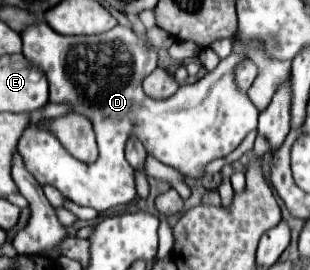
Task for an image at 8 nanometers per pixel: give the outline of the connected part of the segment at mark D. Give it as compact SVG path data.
M38 20L22 30L22 54L38 66L50 84L50 102L54 104L68 104L74 114L84 114L96 132L98 142L98 160L94 164L82 164L74 156L70 156L64 146L46 130L40 130L38 126L30 126L24 130L22 138L18 140L18 152L22 154L24 166L28 172L34 174L34 178L40 184L50 184L62 192L64 198L76 202L78 206L90 206L98 212L104 212L114 206L130 204L136 198L136 174L132 166L124 158L124 148L130 136L136 136L140 140L148 154L152 154L156 160L160 160L166 166L176 168L186 178L200 178L204 176L204 166L214 158L224 158L230 152L234 152L242 140L248 136L248 132L256 130L258 122L258 110L250 100L240 94L238 86L234 84L234 66L242 62L244 58L238 54L230 54L226 60L222 60L212 72L208 72L202 80L196 84L180 86L180 90L168 98L168 100L152 100L142 90L144 80L144 64L158 62L158 54L154 48L148 48L146 40L142 40L132 28L128 26L114 26L112 30L98 34L98 36L62 36L54 32L44 20Z

